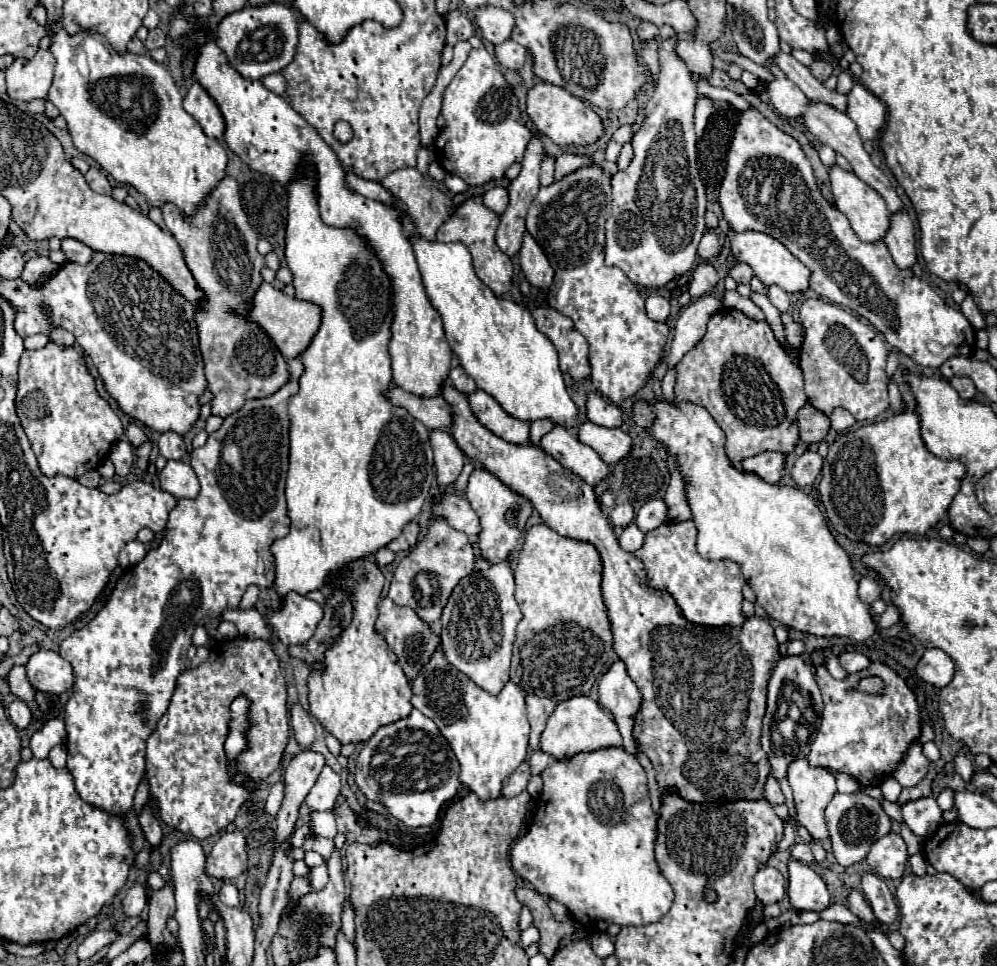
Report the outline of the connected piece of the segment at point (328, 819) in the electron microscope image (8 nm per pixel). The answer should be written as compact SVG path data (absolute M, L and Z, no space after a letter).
M312 812L306 822L314 834L334 834L336 832L336 818L332 812Z

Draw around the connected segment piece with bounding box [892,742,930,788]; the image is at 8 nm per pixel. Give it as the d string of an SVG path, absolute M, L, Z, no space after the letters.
M914 742L910 752L906 754L906 760L902 762L902 766L898 766L898 770L892 772L892 778L898 780L902 788L912 788L924 780L928 770L930 770L930 762L922 752L922 744Z

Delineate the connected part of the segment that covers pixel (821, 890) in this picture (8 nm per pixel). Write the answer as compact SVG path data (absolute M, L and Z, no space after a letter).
M790 862L788 866L790 878L788 878L788 896L790 904L802 912L822 912L826 906L830 906L830 894L826 890L824 880L806 864L802 862Z

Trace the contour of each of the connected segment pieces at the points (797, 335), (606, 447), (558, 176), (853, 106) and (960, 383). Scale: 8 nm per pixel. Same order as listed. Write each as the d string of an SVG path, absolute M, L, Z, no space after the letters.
M792 322L792 324L788 324L784 330L786 330L786 340L788 340L794 348L798 348L798 346L802 344L802 338L804 338L802 326L796 324L796 322Z
M584 422L578 426L578 440L594 448L606 464L618 464L626 454L630 454L632 438L628 432L620 428L602 428L592 422Z
M564 152L560 156L556 156L556 170L554 170L554 182L562 180L562 176L572 174L578 168L584 166L594 166L592 156L588 154L574 154L574 152Z
M860 82L848 94L848 116L858 126L858 132L864 140L876 140L884 122L886 122L886 108L884 104L870 94Z
M952 378L950 384L956 388L956 392L960 394L962 400L972 400L976 396L976 388L970 378Z

